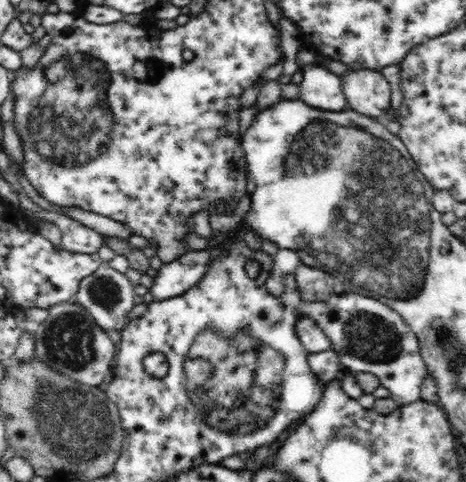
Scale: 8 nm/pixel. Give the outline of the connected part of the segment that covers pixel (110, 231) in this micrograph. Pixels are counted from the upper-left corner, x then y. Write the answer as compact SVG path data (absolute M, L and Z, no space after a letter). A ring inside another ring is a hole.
M61 207L61 209L64 216L80 222L80 224L88 228L93 228L102 236L118 237L127 240L130 236L134 235L134 231L128 225L109 219L106 216L97 215L95 212L88 212L78 207Z

